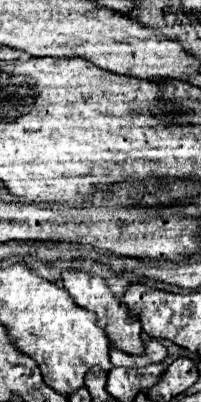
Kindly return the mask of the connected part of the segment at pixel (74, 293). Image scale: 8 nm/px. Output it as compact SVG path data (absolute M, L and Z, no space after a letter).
M68 270L64 272L64 288L68 290L68 294L76 300L76 306L80 308L88 308L90 312L94 312L98 316L98 324L100 328L104 328L110 346L126 352L126 354L144 354L144 342L142 342L142 330L140 330L140 322L130 318L128 308L124 304L118 302L118 298L110 292L110 288L106 286L104 278L100 276L90 276L84 272L76 272L76 270Z

